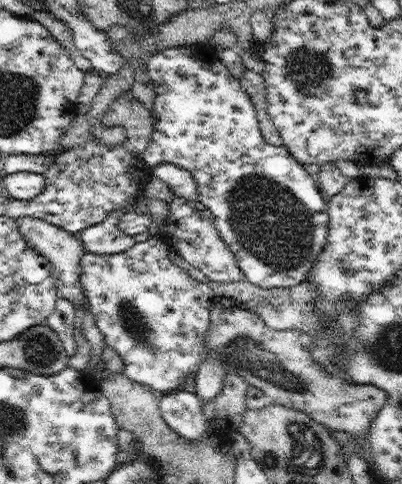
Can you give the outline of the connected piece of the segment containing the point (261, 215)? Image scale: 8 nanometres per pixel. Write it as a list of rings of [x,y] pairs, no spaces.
[[[208,42],[177,46],[176,48],[164,48],[154,53],[147,62],[151,81],[154,83],[156,97],[154,97],[154,112],[157,114],[158,123],[154,125],[150,142],[141,155],[145,163],[154,168],[162,163],[172,163],[180,168],[185,168],[196,179],[199,198],[213,214],[213,223],[224,239],[228,248],[234,253],[239,269],[252,284],[260,288],[292,287],[300,284],[308,278],[309,270],[316,264],[320,253],[327,241],[329,231],[328,203],[322,194],[316,177],[310,175],[304,165],[300,164],[294,155],[284,145],[274,146],[262,136],[258,122],[257,112],[250,96],[243,90],[241,82],[227,69],[227,66],[219,59],[219,51],[214,50]]]

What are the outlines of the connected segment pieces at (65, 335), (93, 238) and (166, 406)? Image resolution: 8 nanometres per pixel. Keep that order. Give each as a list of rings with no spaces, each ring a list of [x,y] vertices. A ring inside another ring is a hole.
[[[59,296],[58,302],[56,302],[56,310],[52,312],[52,315],[48,316],[45,323],[56,332],[60,341],[62,341],[68,359],[72,358],[76,353],[76,342],[74,340],[75,318],[73,304],[64,296]]]
[[[110,214],[102,222],[78,232],[85,250],[96,254],[116,254],[132,248],[136,243],[134,237],[124,234],[117,227],[118,221],[117,214]]]
[[[191,387],[164,393],[159,400],[161,417],[168,428],[190,443],[198,442],[211,426],[206,420],[202,405],[203,402]]]

